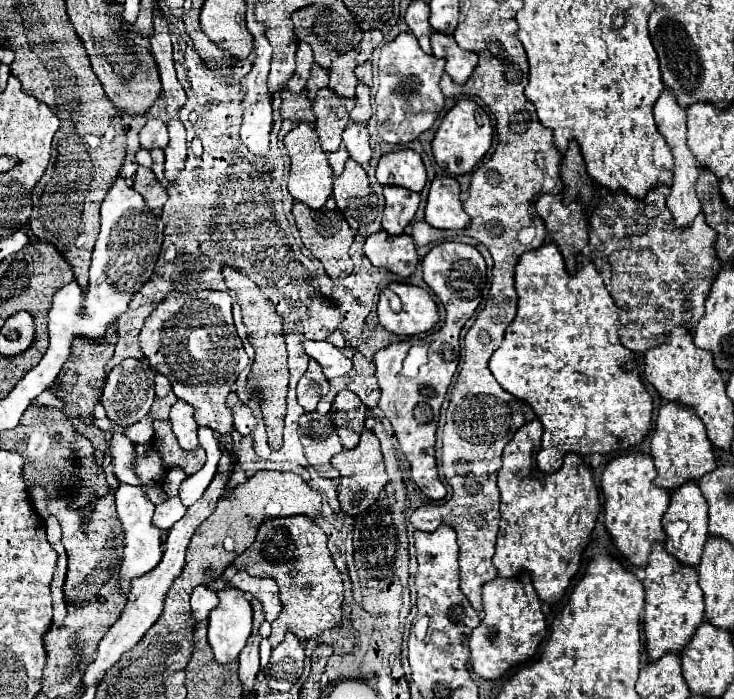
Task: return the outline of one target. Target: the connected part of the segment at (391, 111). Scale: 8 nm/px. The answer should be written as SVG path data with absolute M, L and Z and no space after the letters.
M412 32L398 34L392 42L384 44L380 50L380 64L378 64L378 92L376 92L376 118L378 118L378 134L388 144L408 144L414 142L422 132L430 130L436 122L438 114L444 108L444 94L440 90L440 78L444 74L444 60L424 54L418 48L418 40Z

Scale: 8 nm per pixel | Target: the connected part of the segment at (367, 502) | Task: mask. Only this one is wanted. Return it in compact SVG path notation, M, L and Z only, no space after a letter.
M370 430L362 432L360 444L356 448L342 450L340 454L336 454L332 458L332 466L336 470L340 470L338 500L340 500L342 510L350 516L356 516L356 514L368 510L376 502L380 490L388 484L388 476L386 476L386 470L384 470L384 458L382 458L382 452L380 452L380 440Z

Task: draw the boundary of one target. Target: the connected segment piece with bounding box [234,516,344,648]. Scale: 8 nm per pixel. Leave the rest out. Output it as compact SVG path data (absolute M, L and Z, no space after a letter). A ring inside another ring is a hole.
M288 516L288 518L270 518L260 524L258 536L252 548L244 550L236 556L234 566L238 570L246 570L250 576L260 578L274 578L280 586L280 600L282 600L282 614L272 622L270 644L276 644L284 638L288 630L292 630L298 638L318 636L324 630L342 624L342 578L338 568L332 562L332 556L326 548L326 534L314 524L308 516ZM272 542L286 542L286 564L272 564Z

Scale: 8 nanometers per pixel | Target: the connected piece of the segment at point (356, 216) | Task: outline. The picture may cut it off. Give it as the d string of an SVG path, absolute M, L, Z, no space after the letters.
M348 160L340 176L334 178L334 200L352 230L374 222L378 214L378 196L372 190L364 168Z

